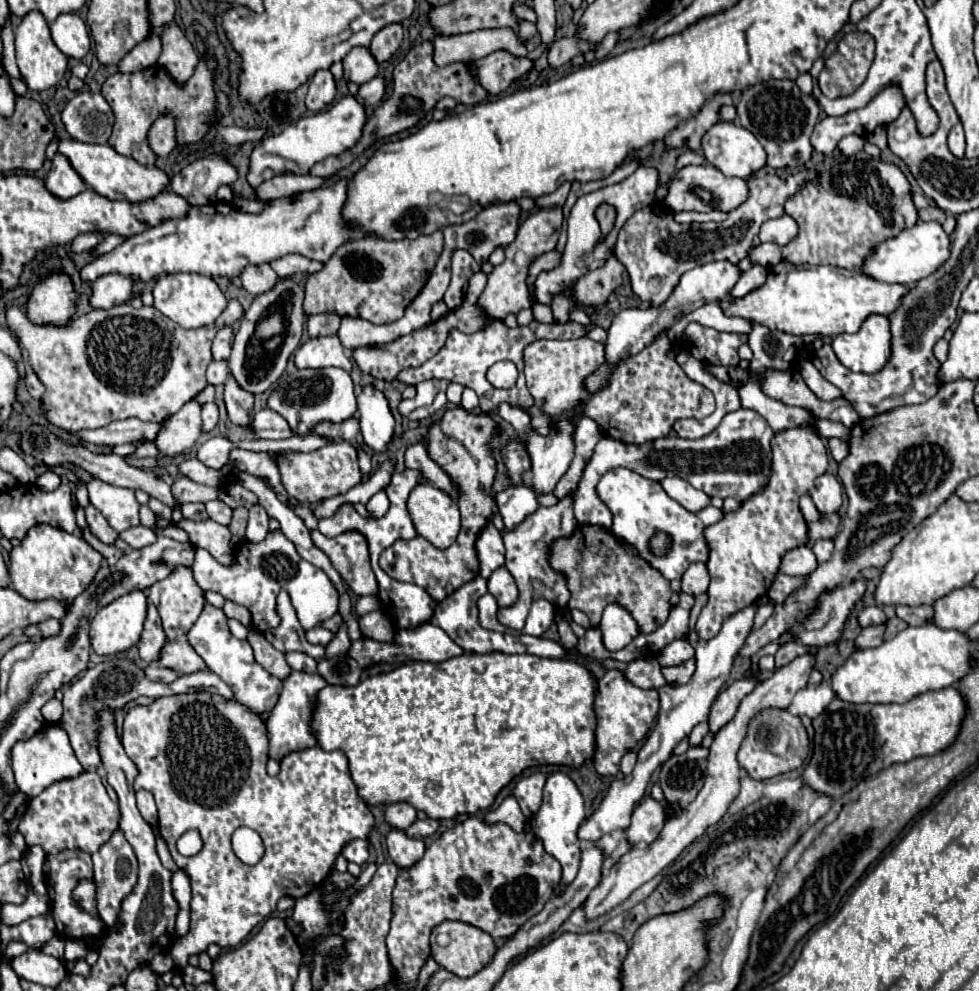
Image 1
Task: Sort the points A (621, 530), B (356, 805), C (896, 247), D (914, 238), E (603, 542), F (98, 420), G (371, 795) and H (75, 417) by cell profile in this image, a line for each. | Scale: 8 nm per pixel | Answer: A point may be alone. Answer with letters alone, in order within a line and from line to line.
A
B
C D
E
F H
G

